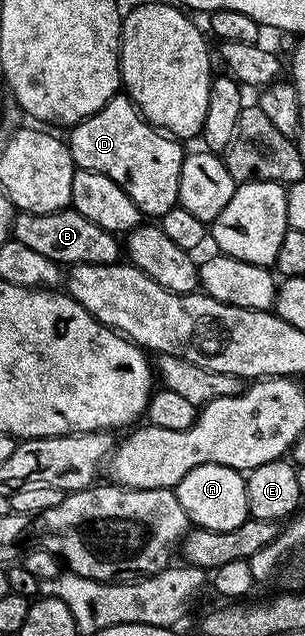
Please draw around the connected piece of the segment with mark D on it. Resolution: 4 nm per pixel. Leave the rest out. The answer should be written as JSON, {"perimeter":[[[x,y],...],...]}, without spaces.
{"perimeter":[[[113,96],[99,112],[73,125],[69,132],[70,157],[75,165],[112,178],[147,217],[160,218],[177,205],[183,145],[149,124],[129,96]]]}

